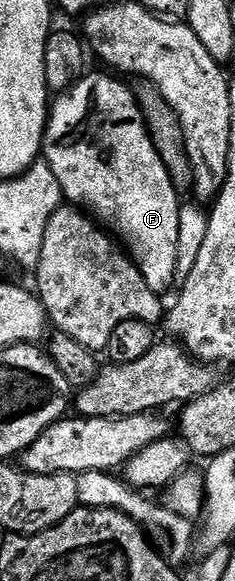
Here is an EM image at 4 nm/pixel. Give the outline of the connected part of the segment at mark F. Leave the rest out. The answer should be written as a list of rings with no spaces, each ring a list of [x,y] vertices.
[[[84,74],[50,104],[41,155],[53,169],[64,200],[76,208],[86,208],[110,228],[145,277],[145,285],[163,297],[175,283],[175,270],[181,267],[181,195],[169,181],[161,157],[157,157],[134,90],[114,79],[119,78],[114,74],[91,74]]]

